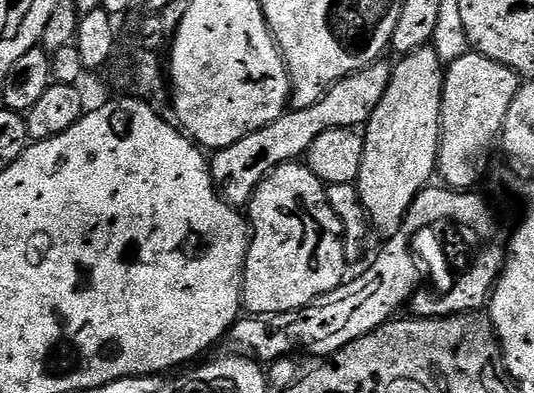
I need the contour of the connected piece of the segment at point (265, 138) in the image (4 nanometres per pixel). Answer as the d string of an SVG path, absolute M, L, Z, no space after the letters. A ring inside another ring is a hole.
M346 76L327 87L325 93L311 106L292 109L267 126L229 144L224 150L214 151L209 162L211 181L215 183L220 195L232 207L243 208L251 199L251 193L259 181L275 166L282 162L294 162L306 155L308 147L323 130L336 128L355 128L366 123L371 116L373 102L369 91L363 87L359 76Z

